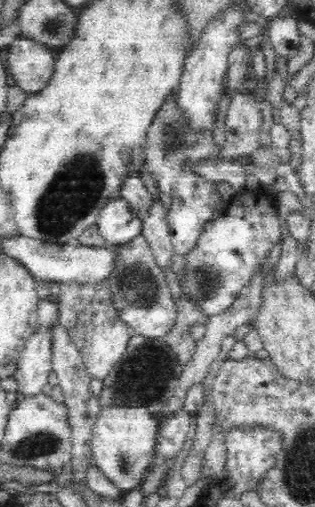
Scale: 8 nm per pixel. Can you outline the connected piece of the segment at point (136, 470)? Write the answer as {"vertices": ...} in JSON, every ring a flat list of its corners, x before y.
{"vertices":[[139,407,114,408,101,411,97,417,91,443,93,467,119,491,138,489,144,481,145,472,154,464,153,451,158,429,154,416]]}

